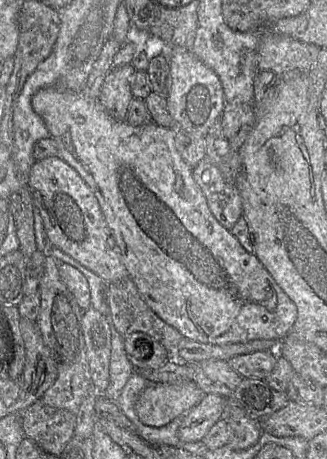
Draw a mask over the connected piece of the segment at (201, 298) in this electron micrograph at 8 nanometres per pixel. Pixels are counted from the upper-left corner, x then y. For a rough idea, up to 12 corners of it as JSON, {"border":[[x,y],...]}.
{"border":[[31,100],[128,277],[211,345],[297,307],[212,214],[175,129]]}

